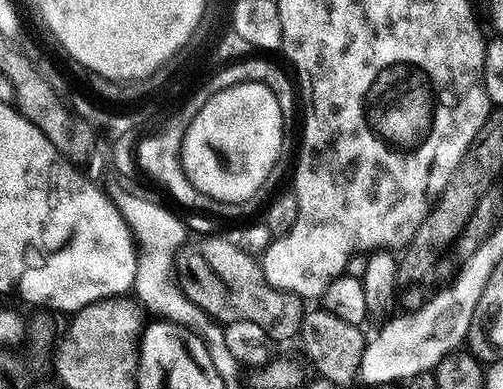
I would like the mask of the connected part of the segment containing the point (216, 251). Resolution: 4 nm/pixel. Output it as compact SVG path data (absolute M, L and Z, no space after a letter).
M225 236L187 241L176 259L176 281L184 296L219 324L248 320L260 324L276 344L297 339L304 313L303 299L272 288L259 259L240 252Z

